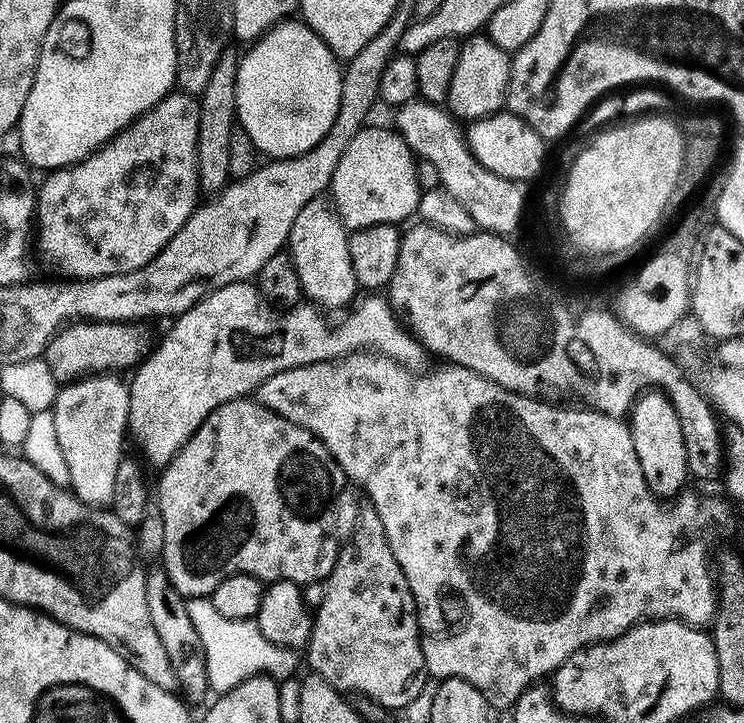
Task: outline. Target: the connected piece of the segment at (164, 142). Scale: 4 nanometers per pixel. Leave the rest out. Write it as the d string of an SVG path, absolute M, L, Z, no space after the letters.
M173 90L162 97L157 104L136 117L127 128L123 128L117 136L108 143L96 149L91 156L81 160L79 164L70 164L67 168L57 168L47 173L48 181L39 185L36 193L36 218L38 225L38 244L44 247L44 256L52 260L56 268L60 268L61 277L77 280L101 279L108 275L122 275L128 271L136 271L146 266L163 247L182 229L198 205L196 195L201 195L200 175L198 174L198 122L200 121L200 106L195 95Z

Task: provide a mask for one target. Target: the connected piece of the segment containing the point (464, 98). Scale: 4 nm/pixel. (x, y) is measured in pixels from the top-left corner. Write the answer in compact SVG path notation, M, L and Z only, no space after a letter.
M487 34L467 37L460 46L454 82L450 82L450 94L446 101L448 112L464 122L493 116L505 107L511 73L512 57L506 50L502 50L502 46L496 46Z

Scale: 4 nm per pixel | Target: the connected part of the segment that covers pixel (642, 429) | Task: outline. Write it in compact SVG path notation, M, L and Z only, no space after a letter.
M655 390L645 391L637 396L630 413L630 427L634 438L634 450L638 454L638 466L658 498L675 498L680 495L684 484L690 480L688 471L688 451L682 442L682 426L678 422L676 407L667 396Z

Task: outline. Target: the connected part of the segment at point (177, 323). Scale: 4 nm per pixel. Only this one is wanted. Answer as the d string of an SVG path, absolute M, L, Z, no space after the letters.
M251 279L230 282L229 285L213 290L208 296L201 298L192 308L186 310L171 321L170 325L172 325L172 329L165 334L164 341L162 341L157 348L155 345L154 350L149 351L148 355L140 361L135 371L131 373L131 376L133 376L132 380L130 379L130 385L128 387L128 393L130 394L128 432L130 433L131 439L132 436L136 439L136 444L140 447L141 454L156 467L156 470L163 470L167 468L168 463L172 461L174 454L178 454L178 450L196 433L198 426L202 426L202 422L206 422L206 418L214 409L231 400L238 400L247 397L249 394L255 393L260 385L266 382L266 378L274 378L274 374L278 374L282 370L306 366L307 364L313 364L319 360L339 360L341 356L349 356L351 352L359 352L361 350L375 350L383 353L384 356L391 357L392 360L397 360L397 362L402 365L416 366L416 363L418 363L423 356L426 356L424 345L412 335L411 331L406 327L405 321L401 319L396 309L392 307L391 303L389 303L383 295L368 294L365 296L368 296L365 300L363 300L363 298L357 299L355 303L347 309L344 315L348 316L342 317L337 324L331 324L331 322L324 317L327 315L325 315L317 305L311 302L301 302L295 306L289 307L287 311L285 311L288 313L283 316L282 313L278 312L280 311L279 309L274 308L273 301L267 299L264 293L260 291L259 287L257 287Z

